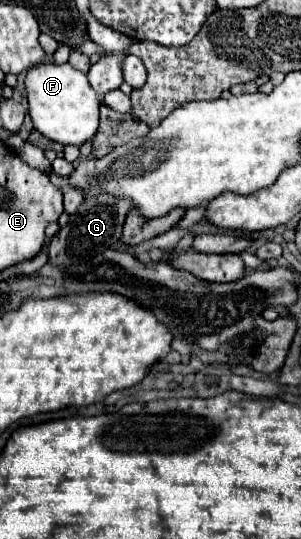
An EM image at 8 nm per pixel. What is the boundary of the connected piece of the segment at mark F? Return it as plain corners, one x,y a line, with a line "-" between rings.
41,63
33,67
25,77
25,91
29,101
29,115
33,119
35,129
63,147
75,145
81,147
85,141
93,139
99,127
99,95
89,85
85,73
73,69
69,63

